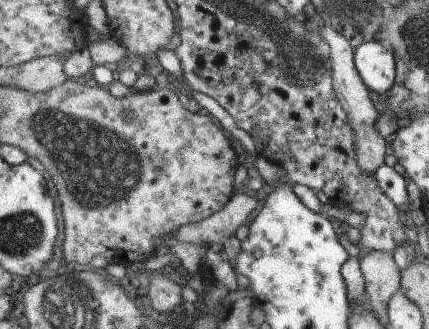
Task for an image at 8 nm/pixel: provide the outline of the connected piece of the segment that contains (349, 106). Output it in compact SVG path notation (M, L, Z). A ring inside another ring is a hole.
M333 25L320 26L318 33L321 37L331 45L331 63L334 66L334 89L338 93L339 99L346 108L349 114L351 129L355 133L355 151L357 151L357 161L361 171L373 175L378 167L385 163L385 157L390 152L390 140L386 139L377 131L377 121L379 121L380 111L377 111L373 99L371 99L371 92L367 89L367 84L360 76L359 70L355 63L355 47L352 47L348 41L348 37L341 32L337 31Z

